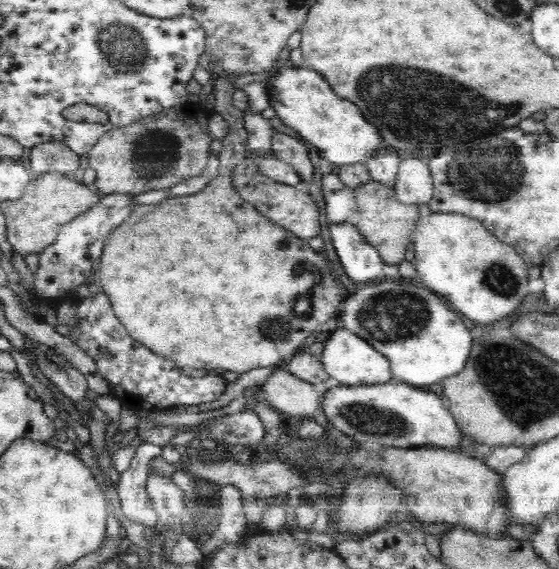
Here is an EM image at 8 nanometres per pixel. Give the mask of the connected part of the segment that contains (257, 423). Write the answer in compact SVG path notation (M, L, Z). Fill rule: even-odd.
M250 410L217 418L217 421L206 430L199 431L203 437L214 441L240 446L259 446L265 439L265 425L263 421Z

